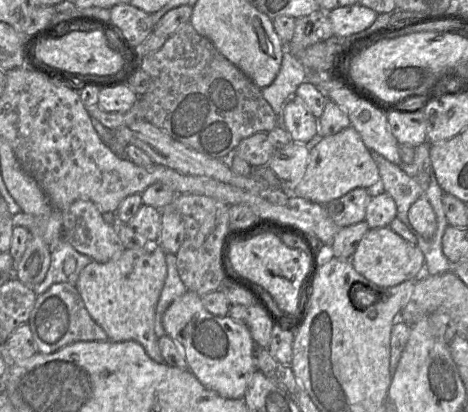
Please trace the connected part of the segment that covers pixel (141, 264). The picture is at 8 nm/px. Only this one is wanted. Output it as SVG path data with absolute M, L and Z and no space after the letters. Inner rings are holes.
M158 242L137 249L124 249L114 259L100 263L92 261L80 273L76 288L79 291L85 307L93 320L106 332L111 341L136 341L140 343L147 354L158 363L165 363L158 337L155 334L154 323L156 306L167 277L166 253Z

